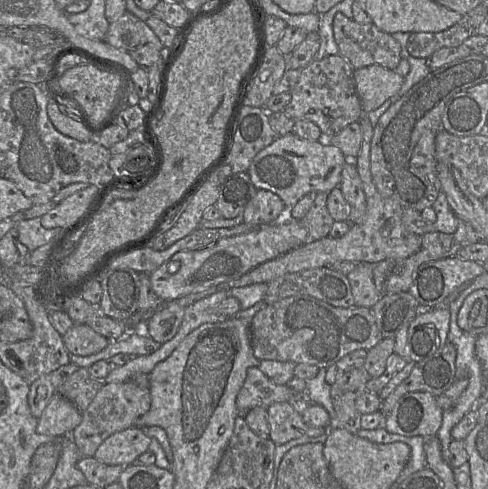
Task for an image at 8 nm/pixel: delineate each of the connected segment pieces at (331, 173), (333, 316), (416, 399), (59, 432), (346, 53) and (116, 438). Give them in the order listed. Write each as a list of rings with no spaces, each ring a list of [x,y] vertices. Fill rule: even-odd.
[[[294,133],[280,136],[261,150],[250,164],[247,174],[257,189],[278,195],[286,207],[293,207],[309,192],[329,193],[341,183],[341,173],[349,160],[342,151],[323,135],[318,141],[298,137]]]
[[[295,295],[268,304],[258,311],[250,322],[250,340],[253,353],[259,360],[291,361],[327,369],[355,350],[371,349],[383,337],[370,308],[339,308],[309,295]]]
[[[428,392],[404,394],[386,417],[385,429],[406,437],[429,437],[437,434],[442,424],[443,409]]]
[[[57,392],[38,419],[37,432],[54,437],[66,437],[81,423],[82,412]]]
[[[338,12],[333,20],[333,32],[339,55],[355,70],[373,64],[395,70],[402,60],[399,42],[374,23],[361,24]]]
[[[132,426],[106,438],[94,457],[107,465],[131,465],[149,449],[151,438],[142,428]]]

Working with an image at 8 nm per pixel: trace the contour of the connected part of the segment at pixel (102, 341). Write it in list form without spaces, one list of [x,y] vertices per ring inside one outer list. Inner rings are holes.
[[[74,324],[62,336],[62,340],[69,353],[78,356],[96,354],[110,342],[87,324]]]

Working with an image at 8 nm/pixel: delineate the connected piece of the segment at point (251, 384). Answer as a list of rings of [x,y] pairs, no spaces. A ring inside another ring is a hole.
[[[250,367],[236,397],[236,405],[241,411],[249,411],[255,407],[268,409],[276,402],[289,402],[296,392],[287,385],[275,384],[259,367]]]

